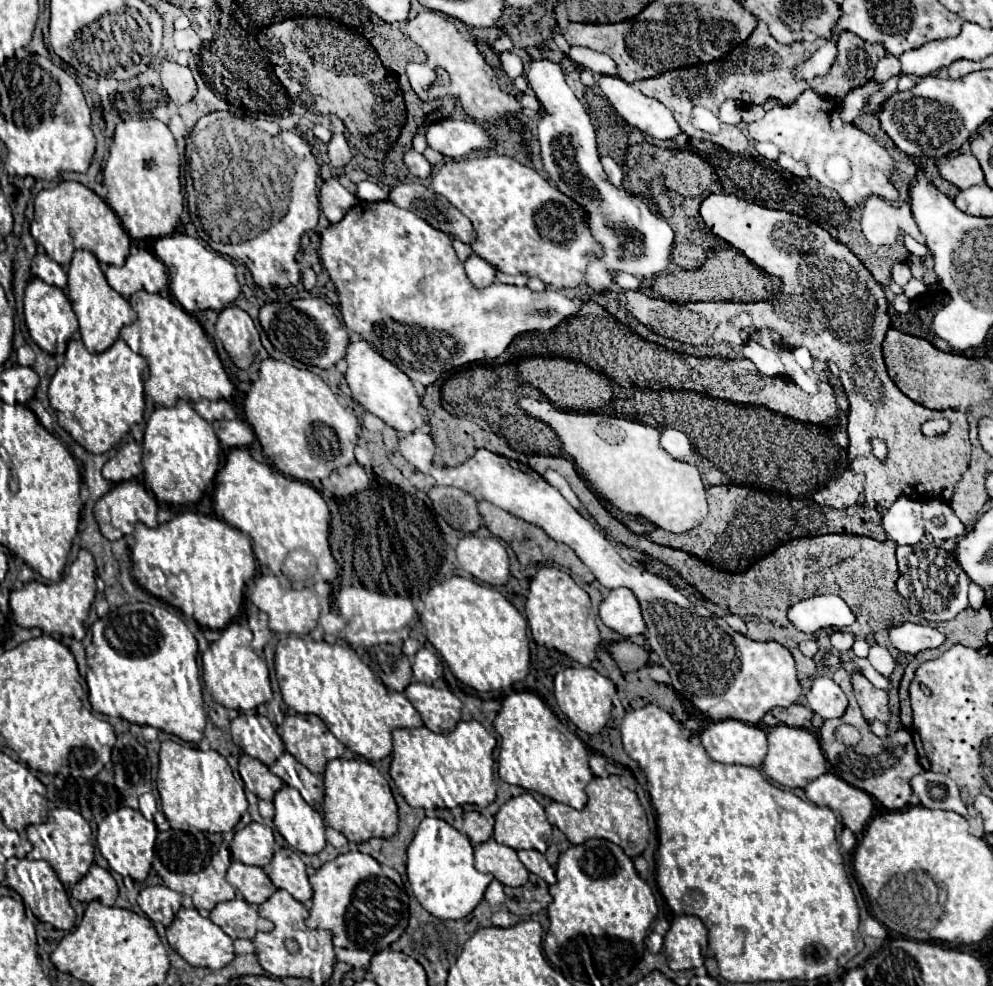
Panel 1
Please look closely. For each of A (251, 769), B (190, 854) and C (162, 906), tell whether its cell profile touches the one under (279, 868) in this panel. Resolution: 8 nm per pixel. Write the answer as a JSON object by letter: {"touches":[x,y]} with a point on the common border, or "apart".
{"A":"apart","B":"apart","C":"apart"}

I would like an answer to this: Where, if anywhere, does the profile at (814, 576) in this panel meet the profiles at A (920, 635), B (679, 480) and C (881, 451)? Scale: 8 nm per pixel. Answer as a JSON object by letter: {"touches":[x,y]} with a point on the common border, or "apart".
{"A":{"touches":[902,623]},"B":{"touches":[581,475]},"C":"apart"}

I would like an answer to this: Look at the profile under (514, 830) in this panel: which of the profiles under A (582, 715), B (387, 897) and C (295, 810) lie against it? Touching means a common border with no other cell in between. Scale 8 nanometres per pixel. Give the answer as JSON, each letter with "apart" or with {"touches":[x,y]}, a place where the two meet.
{"A":"apart","B":"apart","C":"apart"}

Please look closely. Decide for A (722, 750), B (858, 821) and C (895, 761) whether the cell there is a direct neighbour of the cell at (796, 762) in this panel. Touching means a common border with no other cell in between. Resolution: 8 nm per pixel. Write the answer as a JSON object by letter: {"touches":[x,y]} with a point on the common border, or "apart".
{"A":{"touches":[766,750]},"B":{"touches":[814,779]},"C":{"touches":[822,751]}}

